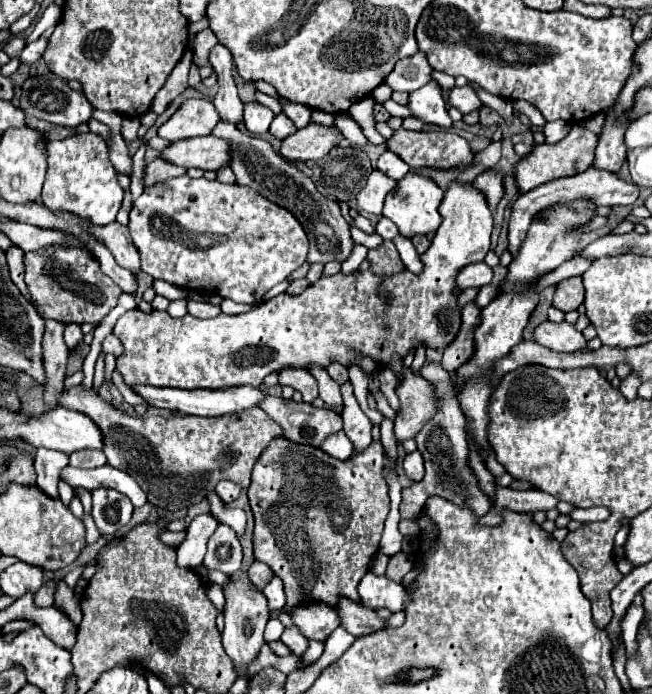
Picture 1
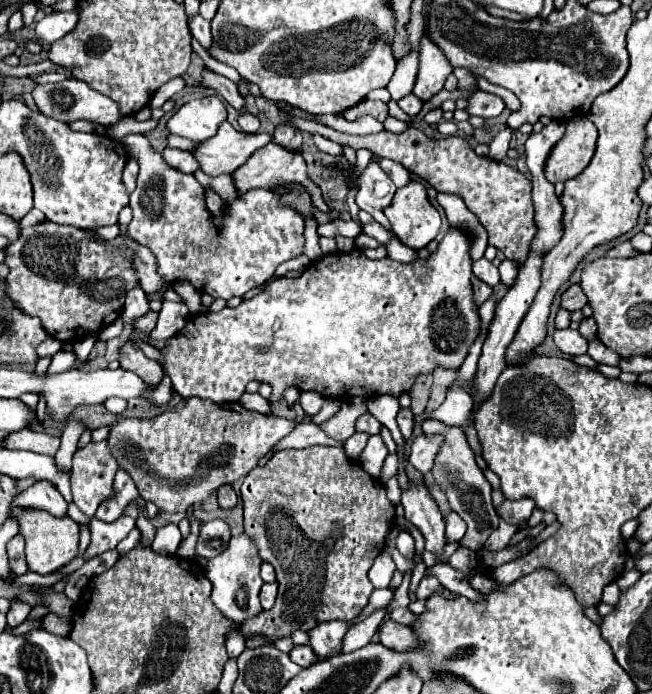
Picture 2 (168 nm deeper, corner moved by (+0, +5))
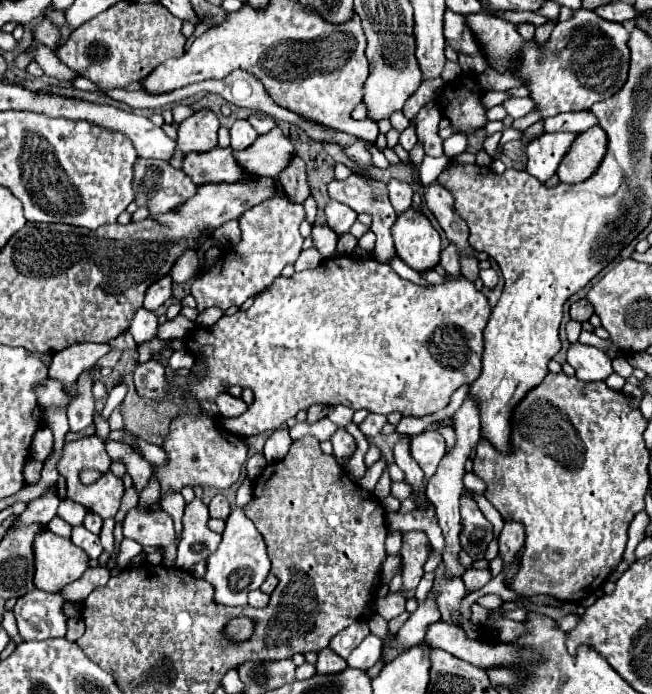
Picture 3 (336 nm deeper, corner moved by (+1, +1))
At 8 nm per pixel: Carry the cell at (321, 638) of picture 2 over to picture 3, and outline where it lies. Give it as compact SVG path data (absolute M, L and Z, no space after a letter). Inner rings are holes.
M329 648L321 650L319 654L319 660L317 660L317 674L321 676L333 676L333 674L339 674L347 668L345 660L341 656L337 656L335 652L331 652Z

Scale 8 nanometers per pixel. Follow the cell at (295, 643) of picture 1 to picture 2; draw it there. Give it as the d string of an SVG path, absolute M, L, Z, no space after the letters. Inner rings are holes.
M304 644L304 646L294 646L288 656L290 656L298 666L302 666L302 668L308 668L308 666L314 664L314 660L316 660L316 654L314 654L314 650L310 650L308 644Z

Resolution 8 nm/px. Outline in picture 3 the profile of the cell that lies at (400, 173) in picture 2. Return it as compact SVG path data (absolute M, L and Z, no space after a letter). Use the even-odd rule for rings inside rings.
M391 180L389 186L387 186L387 190L389 190L389 200L391 200L391 204L393 204L393 208L395 208L397 214L403 214L405 210L411 208L413 190L411 190L409 184L399 182L399 180Z

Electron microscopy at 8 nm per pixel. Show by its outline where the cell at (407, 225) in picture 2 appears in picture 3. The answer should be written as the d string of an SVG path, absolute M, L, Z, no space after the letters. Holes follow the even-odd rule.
M413 208L407 214L399 214L393 224L393 240L397 256L413 270L425 272L439 264L441 238L431 222L415 212Z

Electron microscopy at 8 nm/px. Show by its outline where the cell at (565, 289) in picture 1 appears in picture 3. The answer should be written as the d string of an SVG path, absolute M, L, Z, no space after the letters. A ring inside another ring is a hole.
M581 300L581 302L575 302L571 306L571 320L577 320L577 322L585 322L593 316L593 306L589 300Z

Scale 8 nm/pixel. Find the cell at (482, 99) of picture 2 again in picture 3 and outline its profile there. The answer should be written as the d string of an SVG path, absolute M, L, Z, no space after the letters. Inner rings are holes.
M509 98L503 106L511 118L521 118L535 110L535 102L531 102L531 98Z

